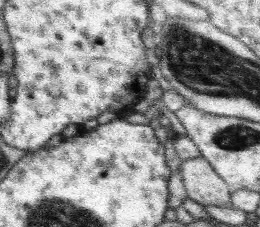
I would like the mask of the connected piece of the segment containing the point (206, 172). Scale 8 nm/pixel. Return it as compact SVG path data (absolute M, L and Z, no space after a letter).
M205 158L183 161L179 167L186 194L202 206L228 208L232 204L232 189Z

